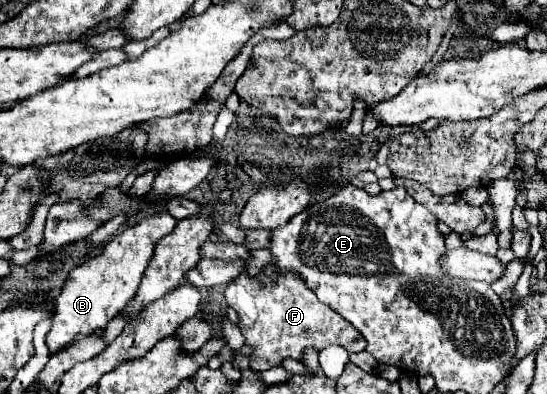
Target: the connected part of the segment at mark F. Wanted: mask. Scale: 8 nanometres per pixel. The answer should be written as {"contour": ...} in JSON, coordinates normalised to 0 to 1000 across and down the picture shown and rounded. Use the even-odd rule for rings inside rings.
{"contour":[[[483,675],[468,706],[453,706],[453,695],[439,695],[413,731],[417,777],[428,782],[439,802],[439,838],[450,863],[464,883],[457,904],[461,939],[490,939],[512,929],[516,909],[552,914],[552,888],[559,878],[578,878],[581,888],[618,873],[636,893],[662,893],[669,883],[669,863],[640,817],[611,797],[611,787],[596,782],[581,766],[578,746],[552,726],[552,711],[541,695],[508,695],[501,675]]]}

